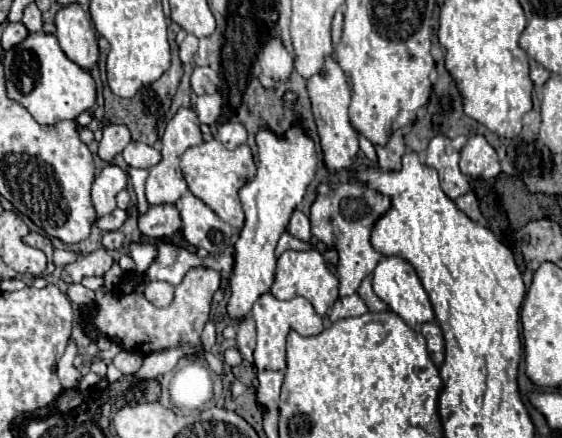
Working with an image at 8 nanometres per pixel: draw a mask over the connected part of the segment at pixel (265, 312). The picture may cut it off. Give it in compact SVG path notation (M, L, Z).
M263 293L255 301L251 317L257 323L257 349L255 349L257 369L285 369L285 337L289 329L295 329L299 335L319 335L323 331L321 315L315 313L313 305L305 297L293 297L291 301L279 301L271 293Z

